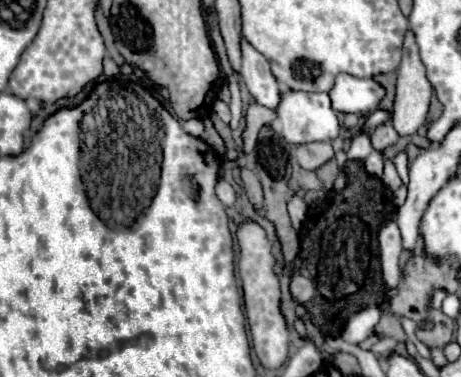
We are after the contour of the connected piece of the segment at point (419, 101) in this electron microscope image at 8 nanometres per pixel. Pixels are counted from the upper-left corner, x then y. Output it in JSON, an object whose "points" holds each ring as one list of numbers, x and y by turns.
{"points":[[409,30,409,32,405,34,405,42,403,42,403,58,401,58,399,76,397,76,395,108,393,108,393,114,391,114,393,126,395,126,395,130,399,132,399,136,415,134,417,128,425,122,431,94,433,94,433,88,431,88,431,84,429,84,429,80,427,80,425,66,423,66,423,62,421,62,421,58,419,58,419,50,417,50,417,44,415,44,415,36,413,36,413,32]]}

